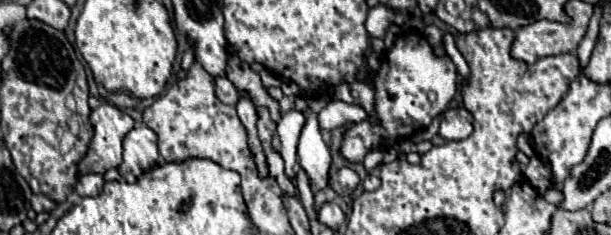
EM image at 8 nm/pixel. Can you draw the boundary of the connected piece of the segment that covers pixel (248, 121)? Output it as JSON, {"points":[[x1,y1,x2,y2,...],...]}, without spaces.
{"points":[[248,106,248,108,236,108,238,116,248,132,248,142,250,142,250,150,254,154,254,160,258,164,258,172,260,176,268,176,268,166,266,166,266,158,258,140,258,130,256,130,256,122,258,122,258,114,256,114,256,106]]}

